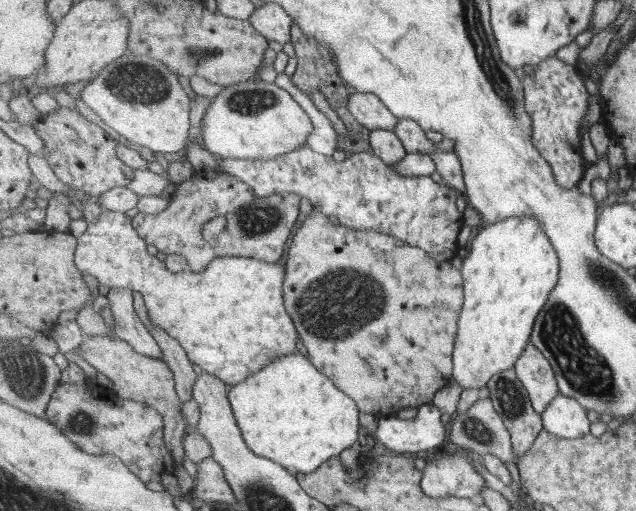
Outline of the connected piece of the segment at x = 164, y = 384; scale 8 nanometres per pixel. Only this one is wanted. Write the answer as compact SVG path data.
M104 335L92 336L78 347L79 356L93 366L96 371L106 376L113 383L112 390L120 397L152 405L164 416L164 424L166 424L163 430L164 438L166 448L168 448L176 468L174 471L179 491L188 493L193 490L194 480L182 465L184 456L186 456L183 442L190 425L185 418L183 402L180 400L178 390L176 390L174 372L172 372L168 363L165 360L160 360L160 358L152 358L152 356L136 352L134 346L128 344L125 340L112 341L110 338L104 338Z

